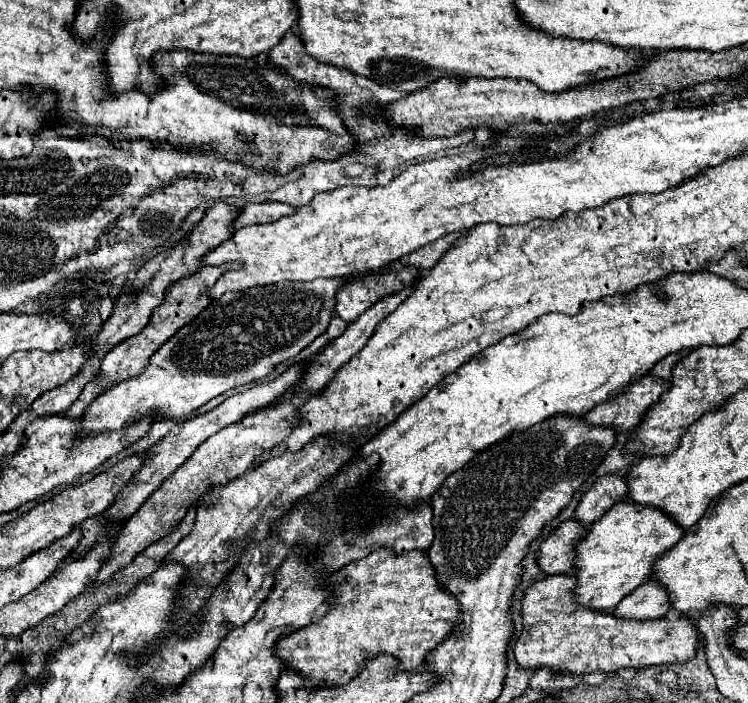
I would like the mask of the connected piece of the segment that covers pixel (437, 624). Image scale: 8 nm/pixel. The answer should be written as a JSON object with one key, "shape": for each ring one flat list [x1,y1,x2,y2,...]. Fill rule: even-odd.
{"shape":[[381,547,371,555,345,565,331,577,331,581,339,593,333,611,329,611,329,615,325,615,321,621,303,627,301,631,293,631,293,635,277,641,275,649,277,657,287,661,287,667,297,669,317,685,327,681,331,685,347,683,351,677,355,677,355,667,363,667,365,661,377,657,379,653,397,657,405,671,417,671,427,661,427,655,449,637,449,633,459,625,463,617,459,601,437,581,435,567,423,551,395,555,393,549]]}

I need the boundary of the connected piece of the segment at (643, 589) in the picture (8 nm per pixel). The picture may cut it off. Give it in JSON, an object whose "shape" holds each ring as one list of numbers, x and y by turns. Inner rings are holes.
{"shape":[[649,579,615,607,615,615,629,619,657,619,665,617,669,609,671,609,671,599,665,587,661,587,657,579]]}

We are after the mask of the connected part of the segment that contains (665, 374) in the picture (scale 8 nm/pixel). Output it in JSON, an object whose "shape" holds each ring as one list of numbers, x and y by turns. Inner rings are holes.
{"shape":[[685,349,685,351,677,351,677,353,667,355,665,359,661,359,661,361,659,361,659,363,651,369,651,375,661,377,661,379,669,379,669,377,671,377,671,369,673,369,673,365,675,365,677,361,681,361,687,353,689,353,689,349]]}

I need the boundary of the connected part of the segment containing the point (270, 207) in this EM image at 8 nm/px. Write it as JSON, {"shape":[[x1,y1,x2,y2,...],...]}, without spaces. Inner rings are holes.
{"shape":[[267,201,267,203,247,203,241,209,241,215,235,221,235,229,255,223,273,223,283,215,293,215,295,207,289,207,281,201]]}

